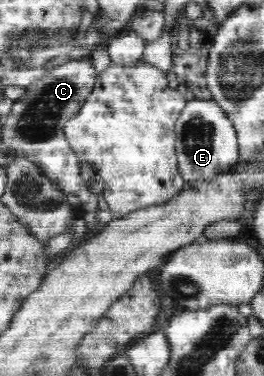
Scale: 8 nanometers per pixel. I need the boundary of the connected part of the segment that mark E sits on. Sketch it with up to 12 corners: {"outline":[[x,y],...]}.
{"outline":[[214,99],[187,101],[176,155],[187,183],[240,160],[237,131]]}

